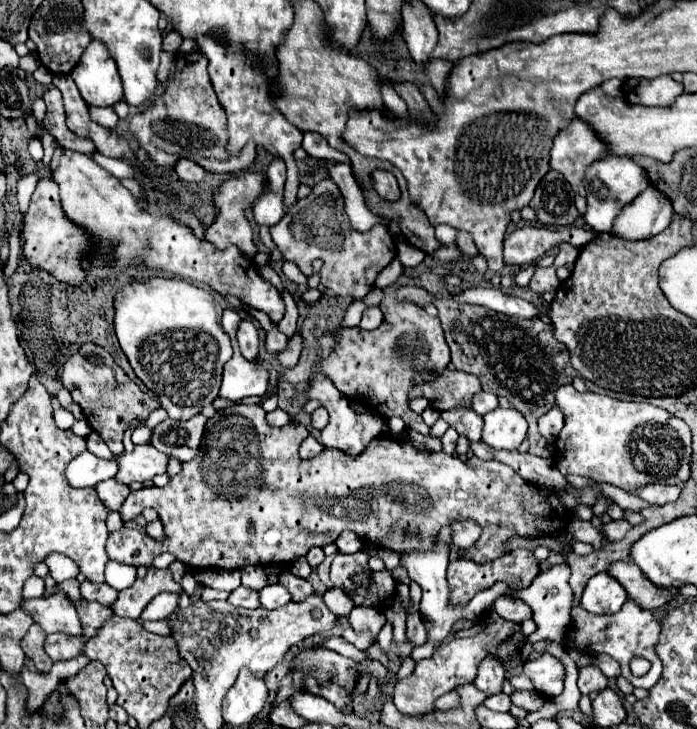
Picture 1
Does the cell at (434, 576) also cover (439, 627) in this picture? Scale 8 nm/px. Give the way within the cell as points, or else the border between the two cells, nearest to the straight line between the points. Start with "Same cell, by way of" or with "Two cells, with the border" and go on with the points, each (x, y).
Same cell, by way of (438, 615)

